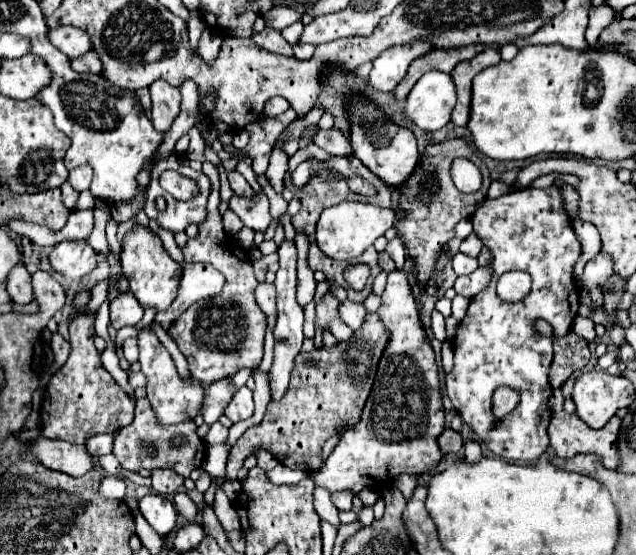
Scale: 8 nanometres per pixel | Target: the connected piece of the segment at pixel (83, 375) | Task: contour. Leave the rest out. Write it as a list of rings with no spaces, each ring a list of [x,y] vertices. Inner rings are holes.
[[[83,289],[73,299],[75,317],[69,321],[71,355],[67,363],[51,377],[43,407],[41,407],[41,433],[49,439],[61,439],[69,443],[85,443],[93,435],[113,433],[133,421],[135,401],[127,395],[115,379],[101,365],[101,357],[93,345],[97,315],[87,311],[91,291]]]

